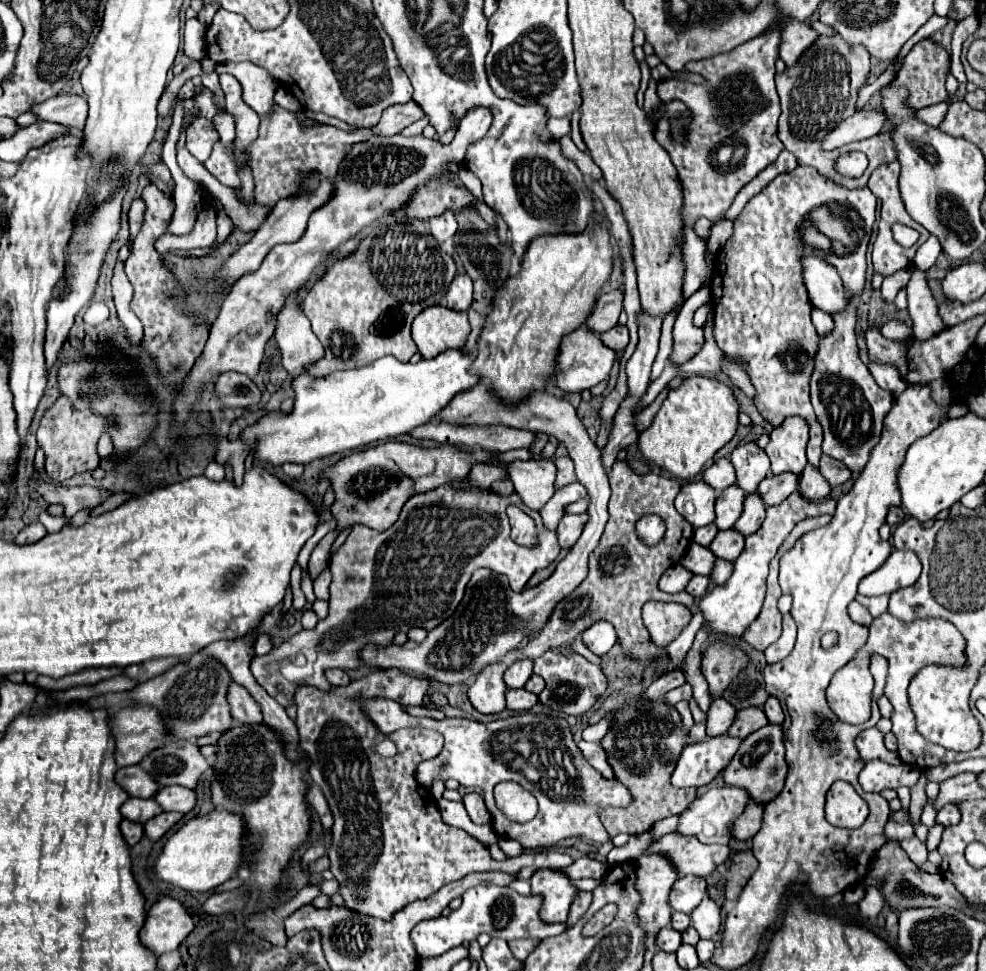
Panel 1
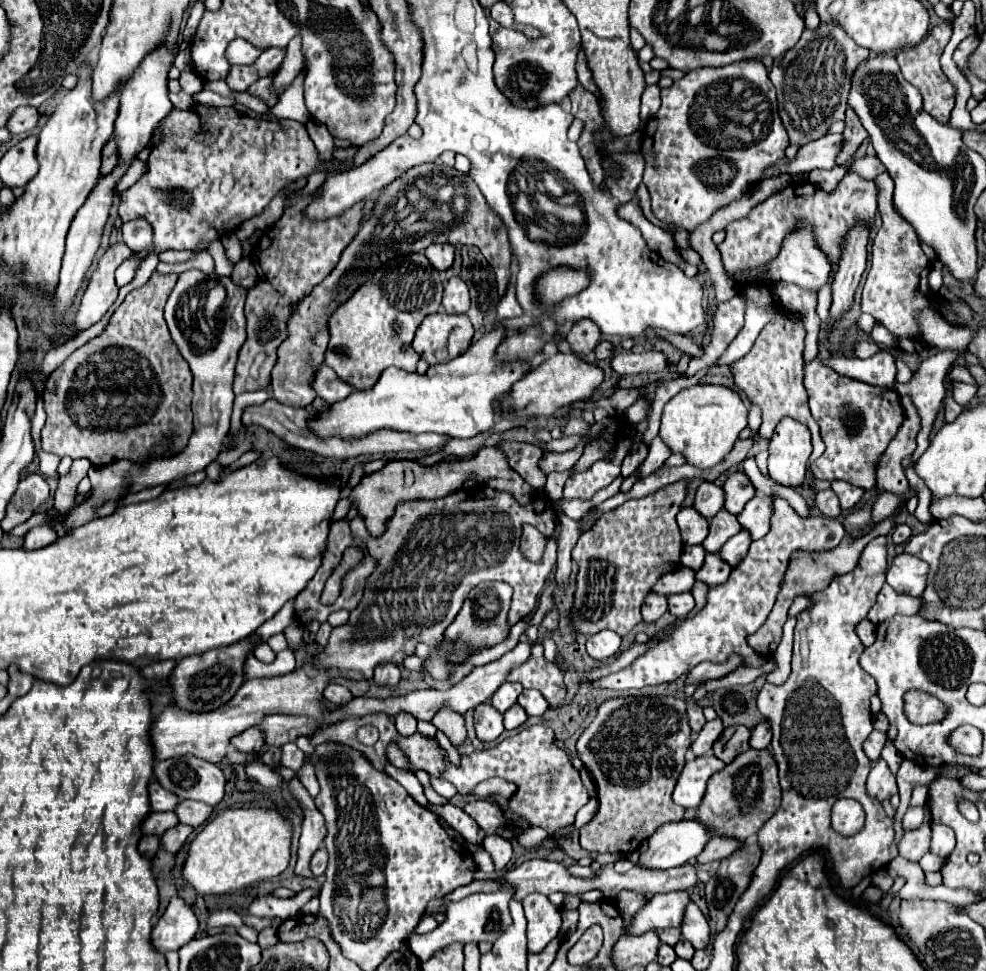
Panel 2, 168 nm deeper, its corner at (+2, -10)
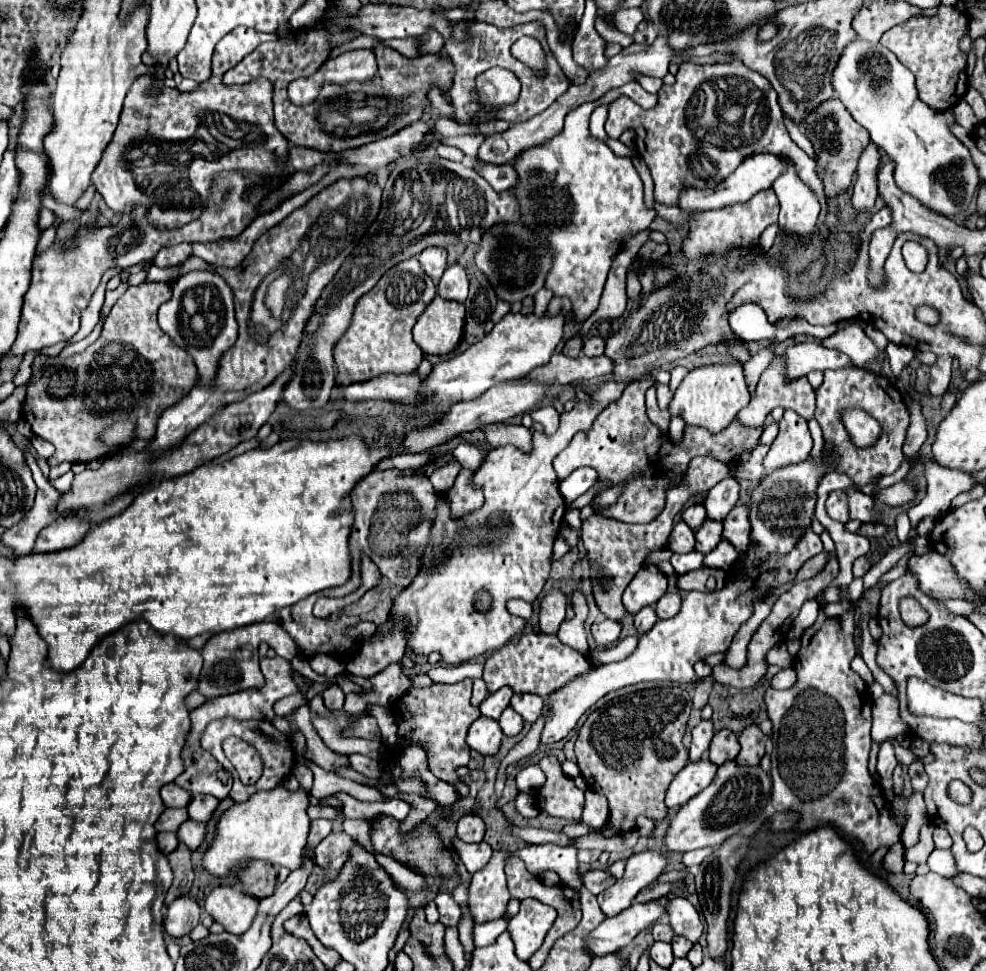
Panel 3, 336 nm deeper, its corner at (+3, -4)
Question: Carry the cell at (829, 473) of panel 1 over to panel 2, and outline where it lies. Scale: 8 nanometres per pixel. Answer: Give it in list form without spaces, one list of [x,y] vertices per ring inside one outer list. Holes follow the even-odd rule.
[[[832,480],[830,484],[832,484],[832,490],[836,492],[836,496],[840,498],[842,510],[852,510],[860,502],[860,498],[864,494],[864,490],[856,488],[856,486],[852,486],[852,484],[844,482],[844,480]]]

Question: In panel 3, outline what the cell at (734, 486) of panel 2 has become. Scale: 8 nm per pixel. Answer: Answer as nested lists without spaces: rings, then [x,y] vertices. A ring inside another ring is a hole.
[[[725,478],[717,486],[713,486],[707,492],[707,498],[703,502],[707,510],[709,520],[725,520],[725,516],[731,512],[731,508],[737,504],[739,498],[739,484],[735,478]]]

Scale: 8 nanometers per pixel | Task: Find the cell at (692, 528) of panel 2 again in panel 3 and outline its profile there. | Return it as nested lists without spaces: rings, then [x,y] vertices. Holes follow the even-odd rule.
[[[677,522],[671,530],[671,536],[669,536],[669,542],[667,542],[667,550],[675,552],[675,554],[687,554],[691,552],[695,546],[695,534],[693,530],[681,522]]]

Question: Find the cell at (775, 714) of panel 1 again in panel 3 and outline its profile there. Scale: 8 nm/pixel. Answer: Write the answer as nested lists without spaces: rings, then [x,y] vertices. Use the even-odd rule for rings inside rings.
[[[749,726],[739,734],[739,756],[735,758],[739,764],[759,764],[765,754],[765,734],[759,726]]]

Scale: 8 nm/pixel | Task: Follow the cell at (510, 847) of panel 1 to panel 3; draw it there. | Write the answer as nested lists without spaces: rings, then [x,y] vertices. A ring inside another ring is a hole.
[[[455,840],[455,850],[459,854],[459,858],[463,860],[465,868],[475,874],[477,870],[481,870],[489,860],[491,860],[491,846],[487,842],[479,842],[479,844],[465,844],[461,840]]]

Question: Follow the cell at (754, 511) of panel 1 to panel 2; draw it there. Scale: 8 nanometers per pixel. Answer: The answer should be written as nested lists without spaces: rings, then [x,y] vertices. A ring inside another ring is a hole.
[[[742,530],[740,534],[736,534],[734,538],[730,538],[722,548],[720,548],[720,558],[726,560],[730,566],[736,566],[744,554],[748,552],[748,546],[752,544],[752,538],[748,538],[748,532]]]

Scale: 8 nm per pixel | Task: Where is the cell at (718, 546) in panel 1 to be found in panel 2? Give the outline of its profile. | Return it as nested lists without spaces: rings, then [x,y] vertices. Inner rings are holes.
[[[708,554],[704,560],[704,566],[696,572],[696,578],[706,582],[708,586],[716,586],[728,580],[732,572],[732,566],[728,566],[728,562],[724,562],[718,554]]]

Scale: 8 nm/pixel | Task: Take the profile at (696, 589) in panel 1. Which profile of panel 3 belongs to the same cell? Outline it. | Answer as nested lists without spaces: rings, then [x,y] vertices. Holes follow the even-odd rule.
[[[665,594],[657,604],[655,604],[655,612],[661,620],[665,618],[673,618],[681,608],[681,596],[679,594]]]

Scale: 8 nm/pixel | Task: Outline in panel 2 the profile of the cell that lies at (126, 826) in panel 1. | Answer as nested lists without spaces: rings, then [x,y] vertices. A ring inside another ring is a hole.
[[[142,836],[140,842],[138,842],[138,852],[144,858],[152,858],[156,854],[158,846],[160,846],[160,838],[156,838],[156,836]]]

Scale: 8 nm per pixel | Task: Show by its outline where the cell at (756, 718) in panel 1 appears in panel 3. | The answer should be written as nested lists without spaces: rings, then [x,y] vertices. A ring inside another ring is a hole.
[[[721,730],[713,736],[711,746],[709,746],[709,762],[711,764],[725,764],[727,760],[733,760],[739,754],[739,742],[737,742],[737,734],[733,734],[731,730]]]

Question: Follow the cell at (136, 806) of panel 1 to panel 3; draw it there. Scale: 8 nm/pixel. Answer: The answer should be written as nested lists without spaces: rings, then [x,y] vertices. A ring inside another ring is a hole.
[[[167,808],[167,810],[159,816],[159,820],[157,820],[157,824],[155,824],[155,830],[157,830],[157,832],[163,832],[163,830],[167,830],[167,832],[177,832],[179,826],[181,826],[187,818],[189,818],[189,816],[187,816],[187,810],[185,810],[185,808]]]

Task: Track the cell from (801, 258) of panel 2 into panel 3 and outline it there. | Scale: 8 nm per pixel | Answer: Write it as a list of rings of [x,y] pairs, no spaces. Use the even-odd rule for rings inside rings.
[[[787,160],[787,172],[783,172],[783,176],[773,182],[773,192],[781,204],[779,226],[799,236],[807,236],[817,224],[821,204],[815,200],[811,188],[803,184],[791,160]]]

